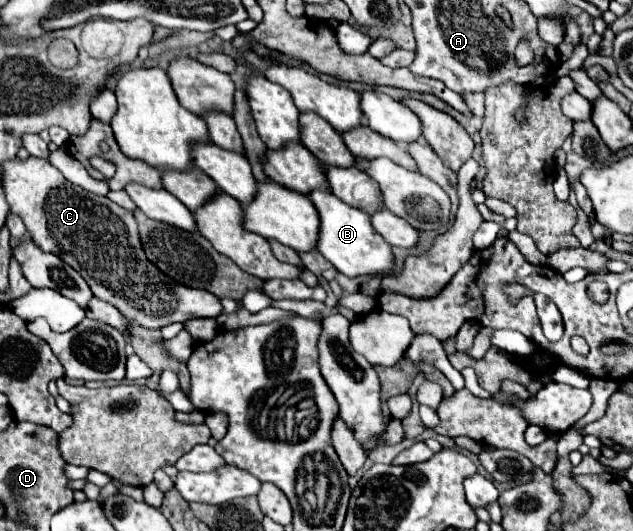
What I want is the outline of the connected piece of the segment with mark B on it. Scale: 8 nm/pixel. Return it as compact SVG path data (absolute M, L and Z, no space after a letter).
M313 192L311 202L315 204L319 218L321 218L321 230L317 240L317 250L345 276L357 278L357 276L387 276L395 270L395 256L391 252L391 246L373 232L371 216L365 214L359 208L353 208L339 200L333 194L327 192Z

